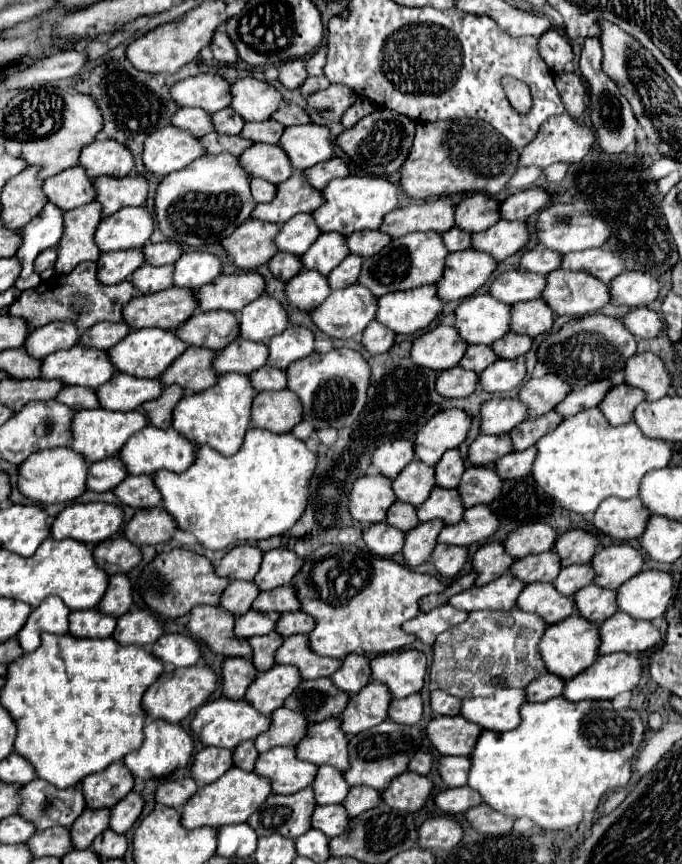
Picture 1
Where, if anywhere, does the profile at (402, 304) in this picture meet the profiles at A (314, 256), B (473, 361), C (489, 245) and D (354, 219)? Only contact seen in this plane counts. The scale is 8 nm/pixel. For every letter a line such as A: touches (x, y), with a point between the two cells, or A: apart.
A: apart
B: apart
C: apart
D: apart

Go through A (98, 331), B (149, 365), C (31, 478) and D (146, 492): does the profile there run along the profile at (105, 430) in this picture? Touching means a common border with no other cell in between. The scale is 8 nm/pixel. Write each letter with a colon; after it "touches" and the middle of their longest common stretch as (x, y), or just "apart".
A: apart
B: apart
C: touches (79, 454)
D: apart

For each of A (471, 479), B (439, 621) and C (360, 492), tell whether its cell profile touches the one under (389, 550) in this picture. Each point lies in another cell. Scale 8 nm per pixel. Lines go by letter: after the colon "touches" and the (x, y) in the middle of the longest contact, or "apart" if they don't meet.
A: apart
B: apart
C: touches (373, 523)

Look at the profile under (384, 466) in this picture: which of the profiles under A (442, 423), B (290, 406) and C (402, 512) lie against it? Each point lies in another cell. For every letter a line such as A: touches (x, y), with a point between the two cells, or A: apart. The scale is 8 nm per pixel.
A: touches (413, 449)
B: apart
C: apart

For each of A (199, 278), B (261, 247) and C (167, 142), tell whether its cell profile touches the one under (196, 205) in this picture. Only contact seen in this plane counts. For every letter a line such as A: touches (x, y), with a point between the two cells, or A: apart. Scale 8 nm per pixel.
A: touches (196, 249)
B: touches (234, 230)
C: touches (183, 167)

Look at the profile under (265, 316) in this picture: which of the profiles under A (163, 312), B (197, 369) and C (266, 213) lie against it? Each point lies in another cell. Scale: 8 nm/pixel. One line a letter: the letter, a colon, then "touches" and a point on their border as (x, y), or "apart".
A: apart
B: apart
C: apart

